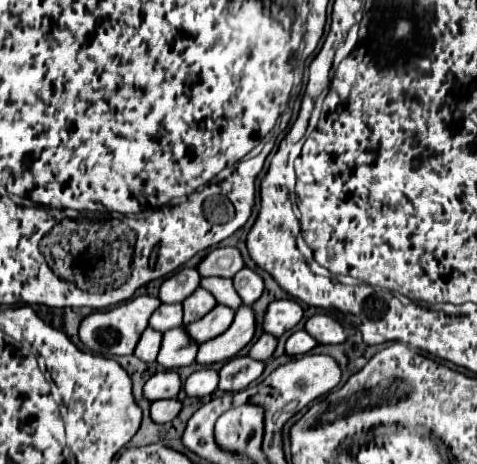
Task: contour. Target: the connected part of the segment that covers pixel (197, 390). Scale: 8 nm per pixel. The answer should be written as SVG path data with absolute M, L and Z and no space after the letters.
M203 369L193 373L185 381L185 391L189 397L205 397L217 389L217 383L219 383L219 373L215 369Z

